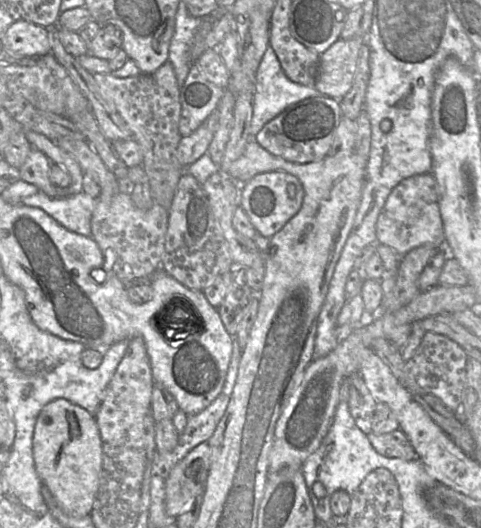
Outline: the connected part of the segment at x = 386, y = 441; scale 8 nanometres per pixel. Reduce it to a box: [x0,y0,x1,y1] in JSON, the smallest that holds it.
[368,429,417,460]

